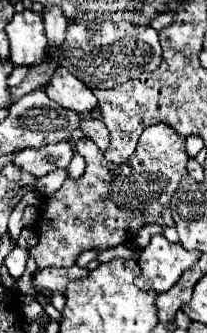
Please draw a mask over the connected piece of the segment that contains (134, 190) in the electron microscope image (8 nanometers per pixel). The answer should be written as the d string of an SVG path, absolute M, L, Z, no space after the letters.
M153 125L149 129L145 129L139 137L137 149L135 153L129 157L129 161L121 163L121 165L111 165L103 153L99 151L99 147L83 137L83 159L85 159L85 173L81 179L73 181L67 179L67 183L61 185L59 191L55 191L49 199L47 199L47 209L39 213L39 221L35 225L35 233L39 235L39 243L29 251L39 269L45 267L71 267L75 265L75 259L81 251L89 251L89 249L97 249L97 251L105 251L111 247L117 247L121 243L133 241L137 231L143 225L149 223L157 223L161 227L173 227L173 217L171 217L171 207L169 207L169 199L175 193L181 177L187 175L187 161L189 155L185 151L185 139L181 139L181 135L177 135L171 127L161 125Z

